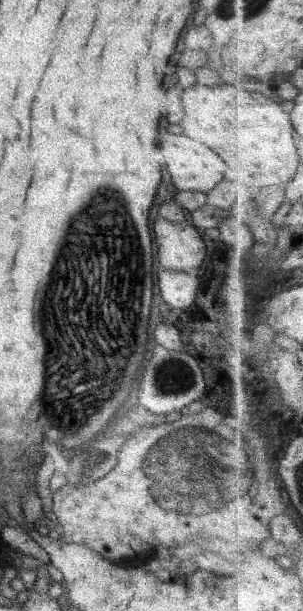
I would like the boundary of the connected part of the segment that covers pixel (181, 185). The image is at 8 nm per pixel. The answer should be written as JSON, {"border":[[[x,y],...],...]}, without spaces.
{"border":[[[168,131],[160,133],[160,151],[164,155],[164,163],[168,165],[168,173],[178,191],[194,190],[208,193],[222,181],[224,177],[224,161],[206,145],[190,141],[186,135],[172,135]]]}

